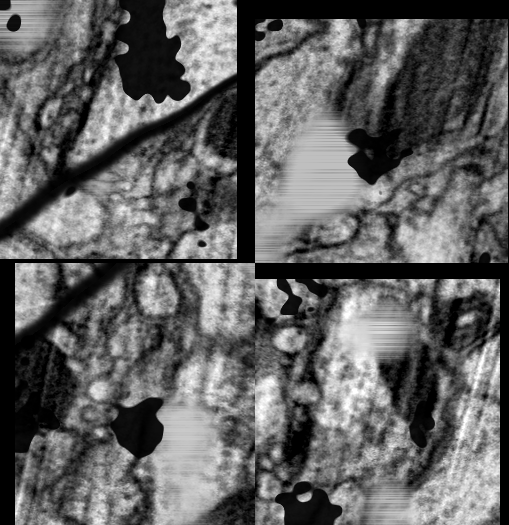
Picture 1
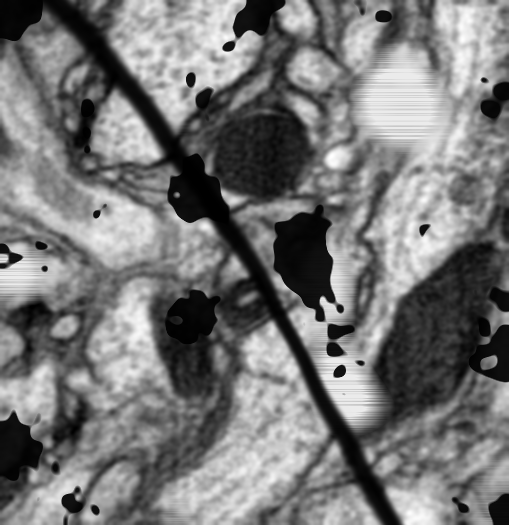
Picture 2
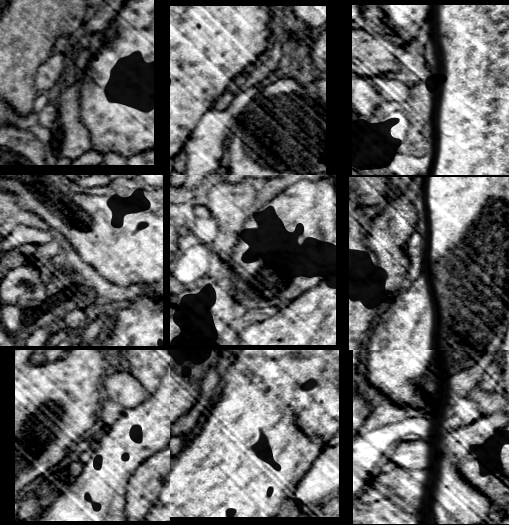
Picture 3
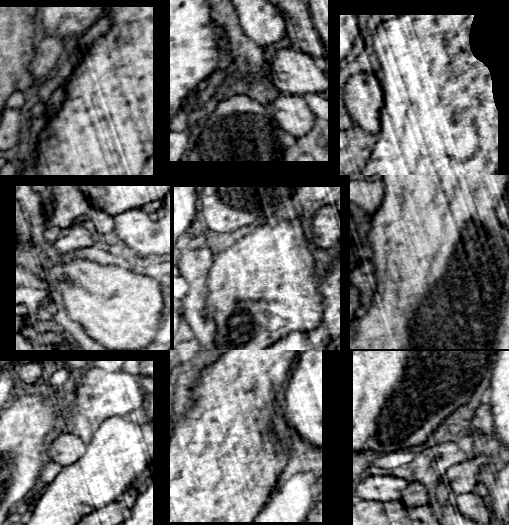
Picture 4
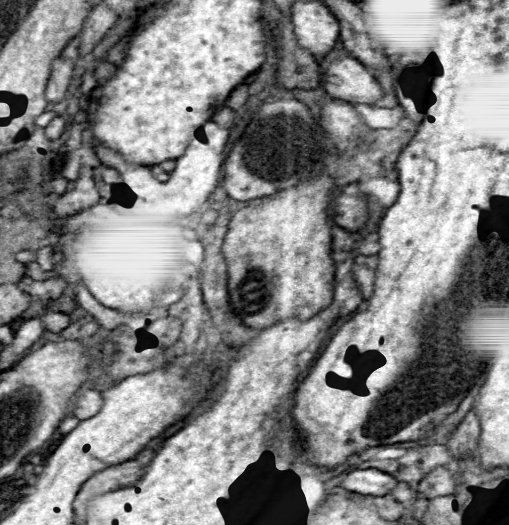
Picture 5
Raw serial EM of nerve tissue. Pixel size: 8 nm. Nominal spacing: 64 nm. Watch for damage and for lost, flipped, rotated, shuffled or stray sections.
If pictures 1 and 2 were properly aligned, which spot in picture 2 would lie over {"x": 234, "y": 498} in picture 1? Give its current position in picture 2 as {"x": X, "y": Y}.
{"x": 462, "y": 255}

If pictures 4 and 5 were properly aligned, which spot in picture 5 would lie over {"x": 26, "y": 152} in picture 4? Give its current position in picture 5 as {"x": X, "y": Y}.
{"x": 75, "y": 108}

